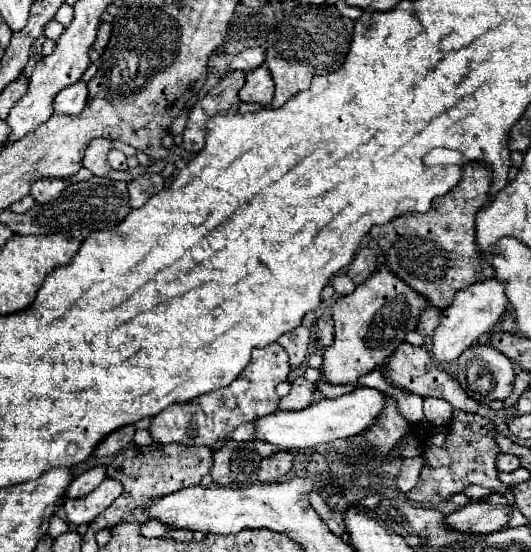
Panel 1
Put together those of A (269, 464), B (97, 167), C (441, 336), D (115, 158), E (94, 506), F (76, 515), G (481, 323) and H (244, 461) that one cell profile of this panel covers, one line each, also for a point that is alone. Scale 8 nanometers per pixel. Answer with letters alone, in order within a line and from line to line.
A
B
C G
D
E F
H

